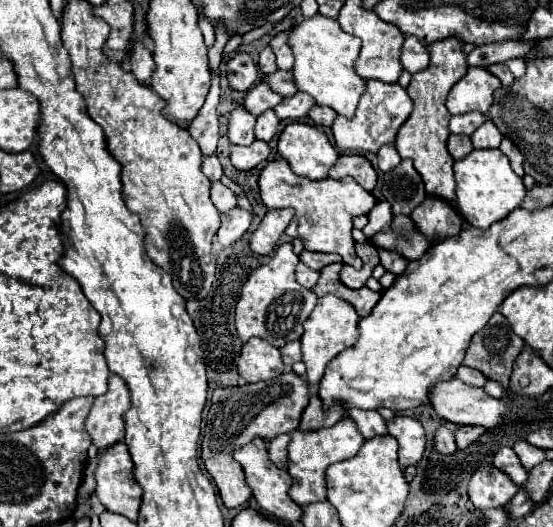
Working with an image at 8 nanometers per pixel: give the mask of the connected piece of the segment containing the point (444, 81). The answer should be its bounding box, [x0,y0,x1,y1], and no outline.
[394,38,468,208]

